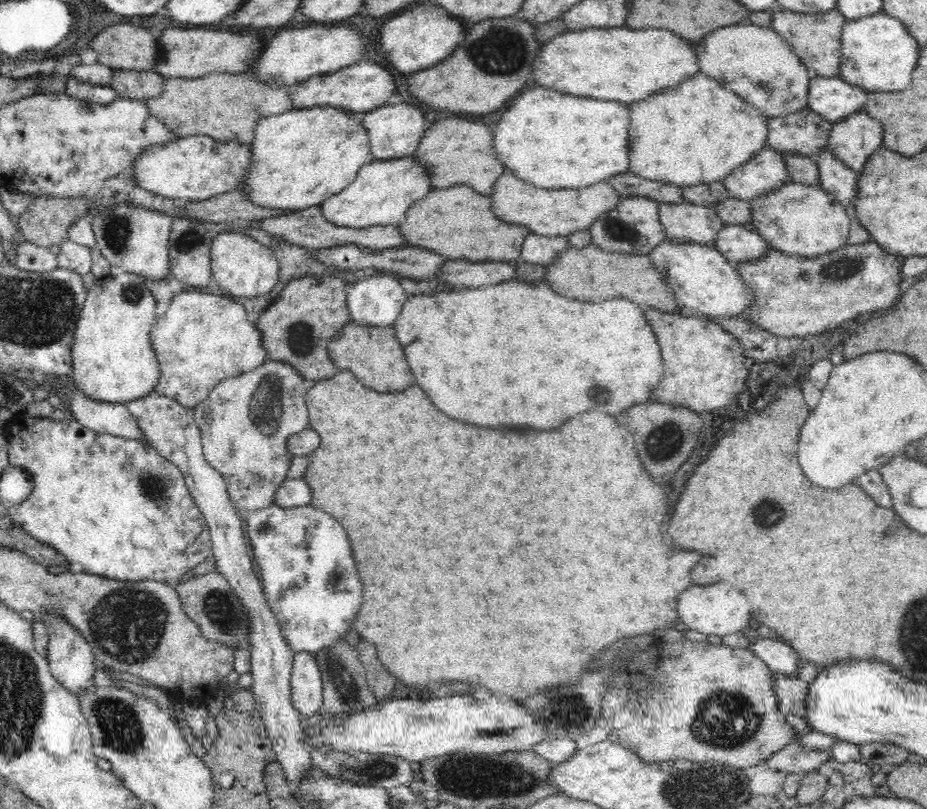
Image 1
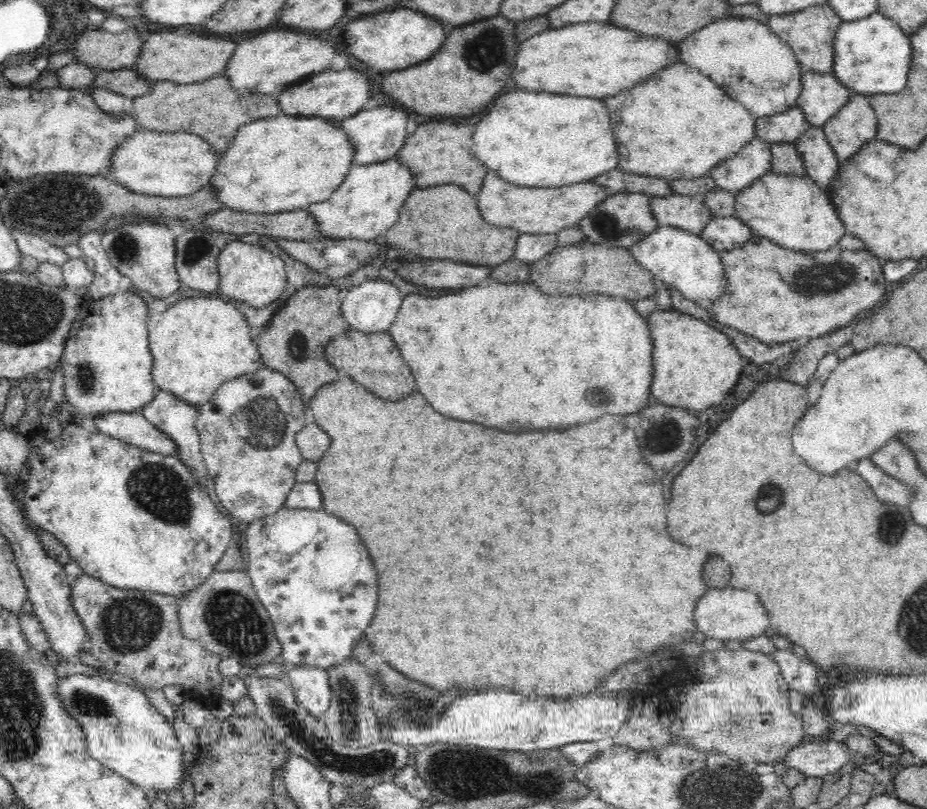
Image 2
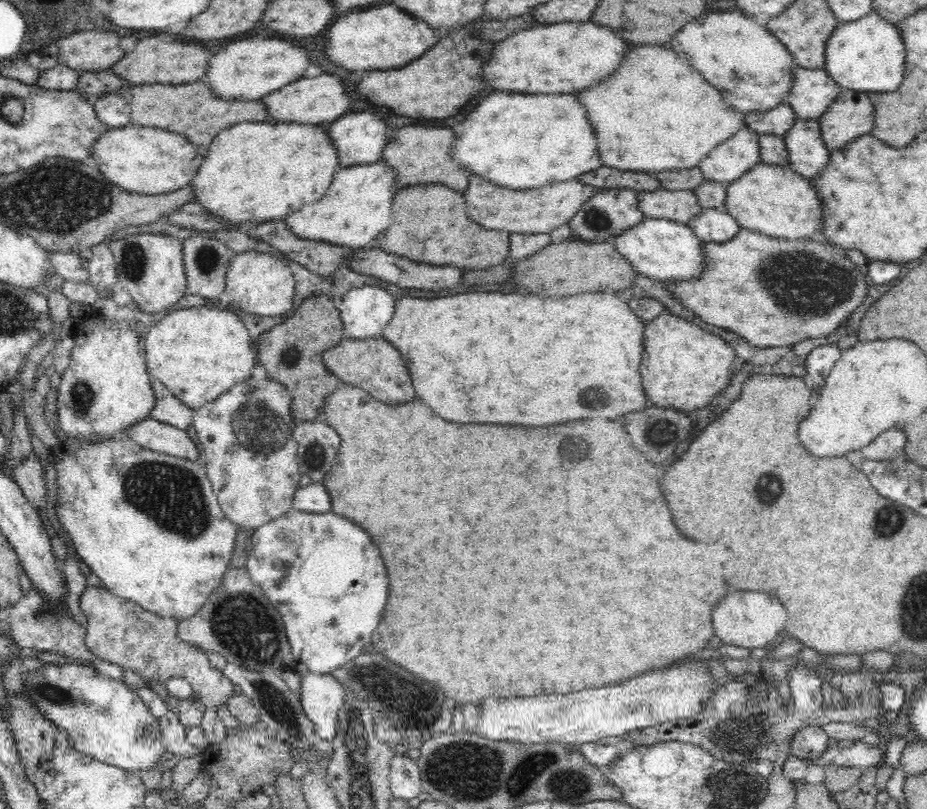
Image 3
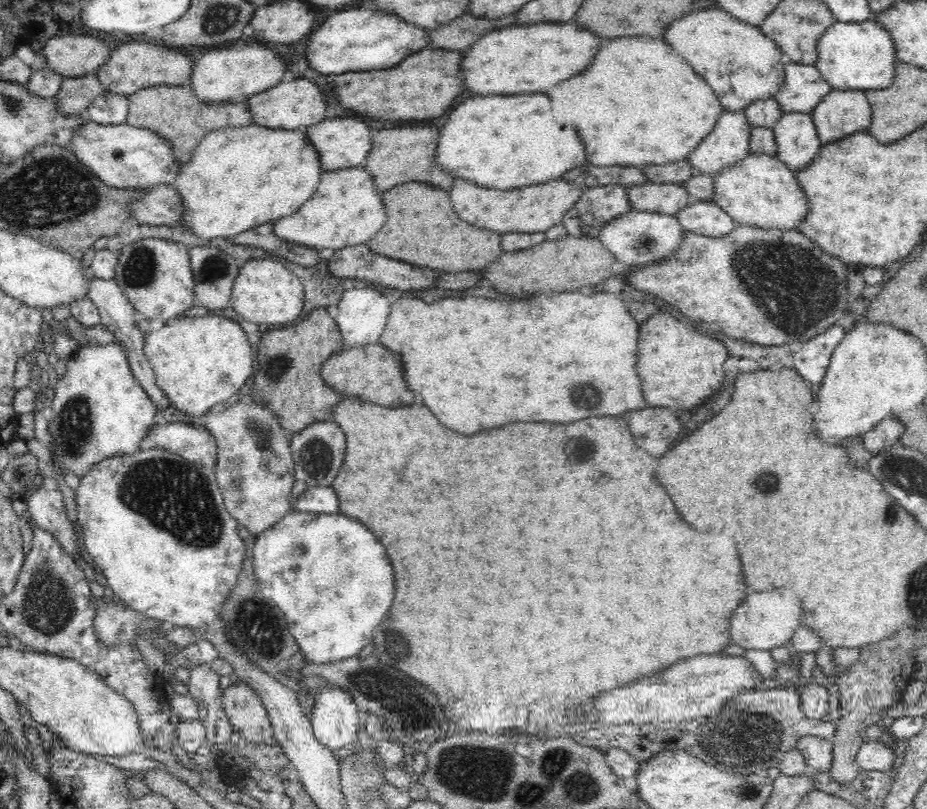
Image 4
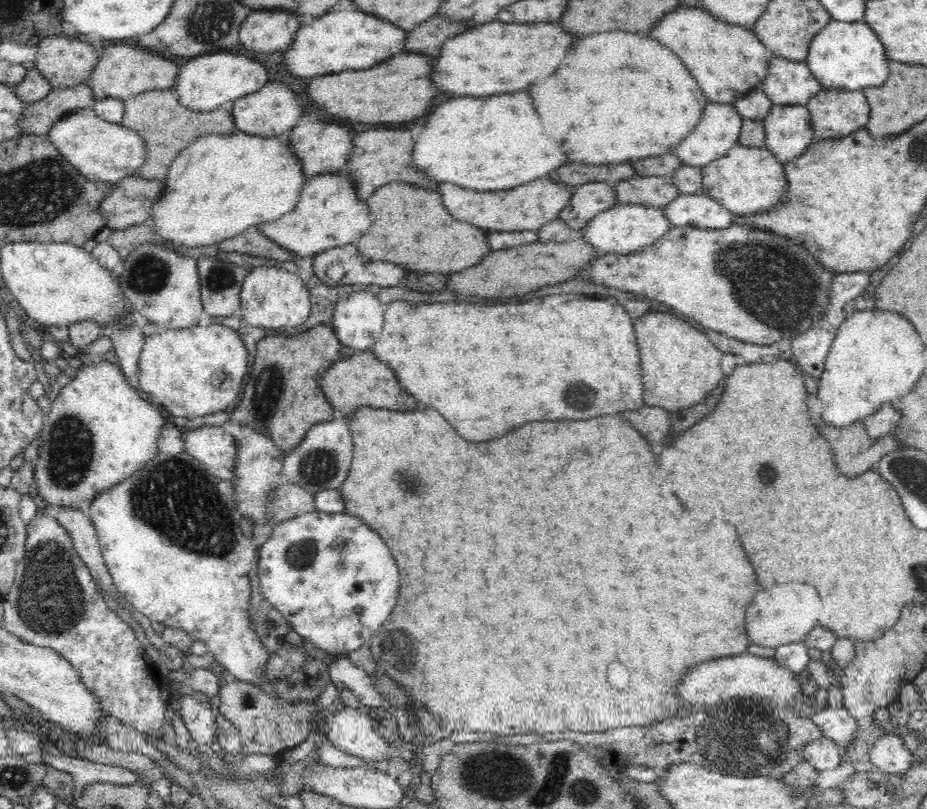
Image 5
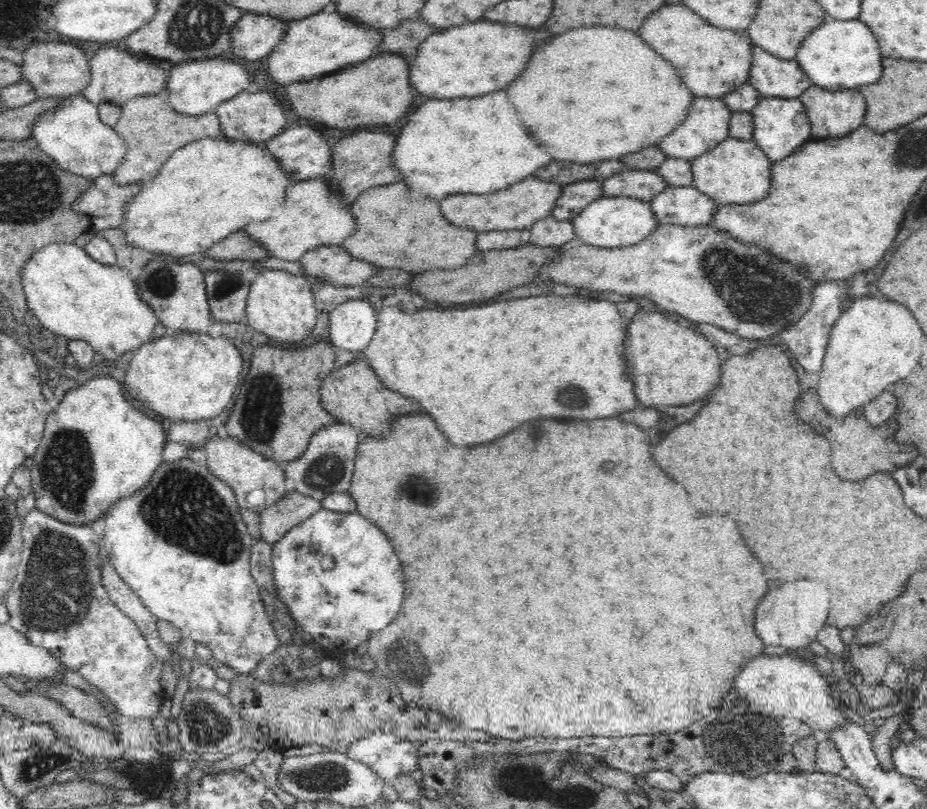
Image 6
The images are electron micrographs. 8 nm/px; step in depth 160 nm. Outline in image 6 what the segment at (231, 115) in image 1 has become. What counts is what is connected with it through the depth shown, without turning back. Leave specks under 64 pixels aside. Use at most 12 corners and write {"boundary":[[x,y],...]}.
{"boundary":[[165,89],[120,107],[118,186],[148,182],[175,150],[225,138],[215,111],[168,106]]}

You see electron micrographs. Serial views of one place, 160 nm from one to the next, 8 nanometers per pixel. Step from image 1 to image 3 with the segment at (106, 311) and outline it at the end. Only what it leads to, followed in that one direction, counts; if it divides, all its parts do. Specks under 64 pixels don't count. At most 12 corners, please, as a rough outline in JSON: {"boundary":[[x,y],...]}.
{"boundary":[[90,310],[49,403],[67,438],[123,438],[156,397],[134,322]]}

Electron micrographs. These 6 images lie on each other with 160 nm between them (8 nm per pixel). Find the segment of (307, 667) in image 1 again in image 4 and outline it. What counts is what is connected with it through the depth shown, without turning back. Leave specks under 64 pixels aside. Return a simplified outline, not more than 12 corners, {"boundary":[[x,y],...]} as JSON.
{"boundary":[[348,692],[313,699],[315,738],[330,750],[356,747],[363,723]]}

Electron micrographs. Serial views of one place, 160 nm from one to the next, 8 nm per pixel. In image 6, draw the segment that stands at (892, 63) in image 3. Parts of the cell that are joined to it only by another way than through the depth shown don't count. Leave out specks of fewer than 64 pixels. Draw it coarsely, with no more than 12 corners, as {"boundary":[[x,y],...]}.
{"boundary":[[828,18],[794,59],[813,85],[860,88],[882,76],[874,33]]}

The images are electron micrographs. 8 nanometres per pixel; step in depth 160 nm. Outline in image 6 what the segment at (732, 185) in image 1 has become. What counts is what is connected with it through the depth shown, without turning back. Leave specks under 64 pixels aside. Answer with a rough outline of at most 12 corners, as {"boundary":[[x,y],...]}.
{"boundary":[[694,97],[657,145],[691,161],[728,137],[721,98]]}

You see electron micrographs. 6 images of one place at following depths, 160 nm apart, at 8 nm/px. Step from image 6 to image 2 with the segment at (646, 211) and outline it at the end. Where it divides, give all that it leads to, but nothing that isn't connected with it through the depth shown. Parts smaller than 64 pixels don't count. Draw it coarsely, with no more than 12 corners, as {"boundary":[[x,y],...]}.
{"boundary":[[658,225],[628,249],[659,286],[703,305],[725,289],[718,251]]}

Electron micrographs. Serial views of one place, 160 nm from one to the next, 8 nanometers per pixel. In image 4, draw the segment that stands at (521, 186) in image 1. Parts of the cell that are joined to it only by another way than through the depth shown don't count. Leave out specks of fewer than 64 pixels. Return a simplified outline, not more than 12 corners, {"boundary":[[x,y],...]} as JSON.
{"boundary":[[454,180],[460,220],[546,233],[584,188],[565,180],[486,190]]}

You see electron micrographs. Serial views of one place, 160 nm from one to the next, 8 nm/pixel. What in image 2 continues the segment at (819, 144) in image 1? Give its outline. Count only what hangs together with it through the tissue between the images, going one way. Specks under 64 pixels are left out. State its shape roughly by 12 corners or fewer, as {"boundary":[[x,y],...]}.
{"boundary":[[797,106],[757,117],[755,136],[792,143],[810,126]]}

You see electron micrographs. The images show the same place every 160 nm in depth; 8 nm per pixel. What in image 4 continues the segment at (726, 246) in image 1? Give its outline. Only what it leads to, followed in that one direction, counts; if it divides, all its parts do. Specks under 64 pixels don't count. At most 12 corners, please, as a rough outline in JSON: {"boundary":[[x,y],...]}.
{"boundary":[[713,199],[680,207],[685,231],[722,238],[736,226]]}

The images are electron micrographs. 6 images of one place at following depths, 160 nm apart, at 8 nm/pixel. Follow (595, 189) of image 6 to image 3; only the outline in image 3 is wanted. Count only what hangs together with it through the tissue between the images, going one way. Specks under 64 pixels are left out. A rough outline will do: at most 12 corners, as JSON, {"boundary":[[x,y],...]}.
{"boundary":[[599,189],[568,223],[579,239],[612,241],[644,220],[638,191]]}

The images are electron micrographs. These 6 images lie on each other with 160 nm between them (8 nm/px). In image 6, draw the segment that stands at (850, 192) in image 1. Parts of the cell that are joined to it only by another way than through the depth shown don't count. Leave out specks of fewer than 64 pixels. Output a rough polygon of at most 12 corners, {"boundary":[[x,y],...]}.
{"boundary":[[760,96],[753,141],[771,163],[812,140],[800,97]]}

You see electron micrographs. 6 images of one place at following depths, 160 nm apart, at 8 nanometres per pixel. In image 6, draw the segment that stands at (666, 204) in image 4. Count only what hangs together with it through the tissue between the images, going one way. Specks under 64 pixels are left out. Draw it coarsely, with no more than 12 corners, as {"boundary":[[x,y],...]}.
{"boundary":[[620,170],[604,197],[650,202],[667,182],[655,170]]}

